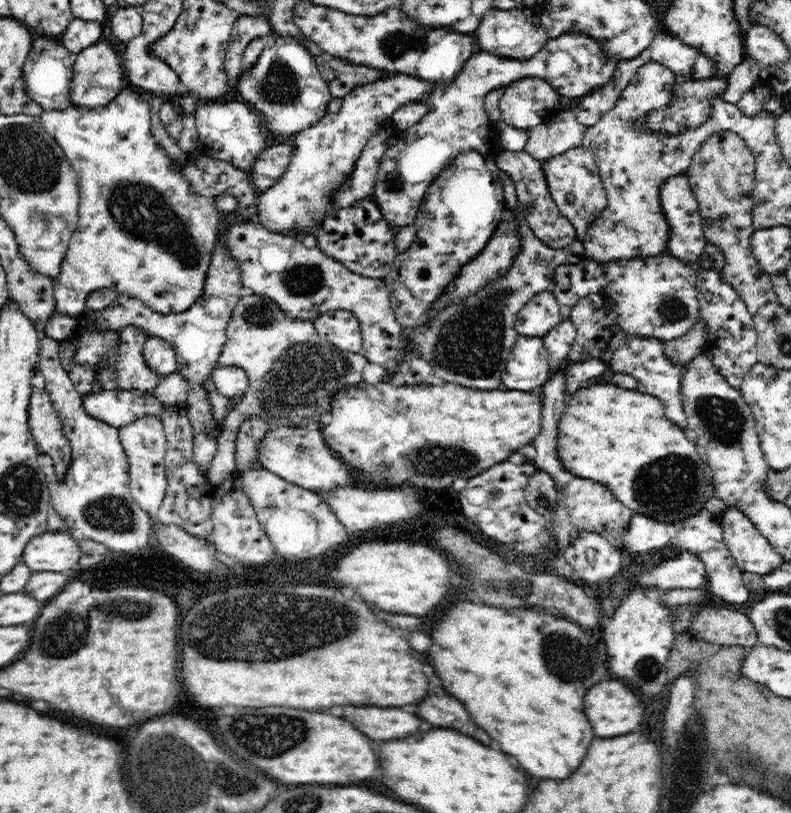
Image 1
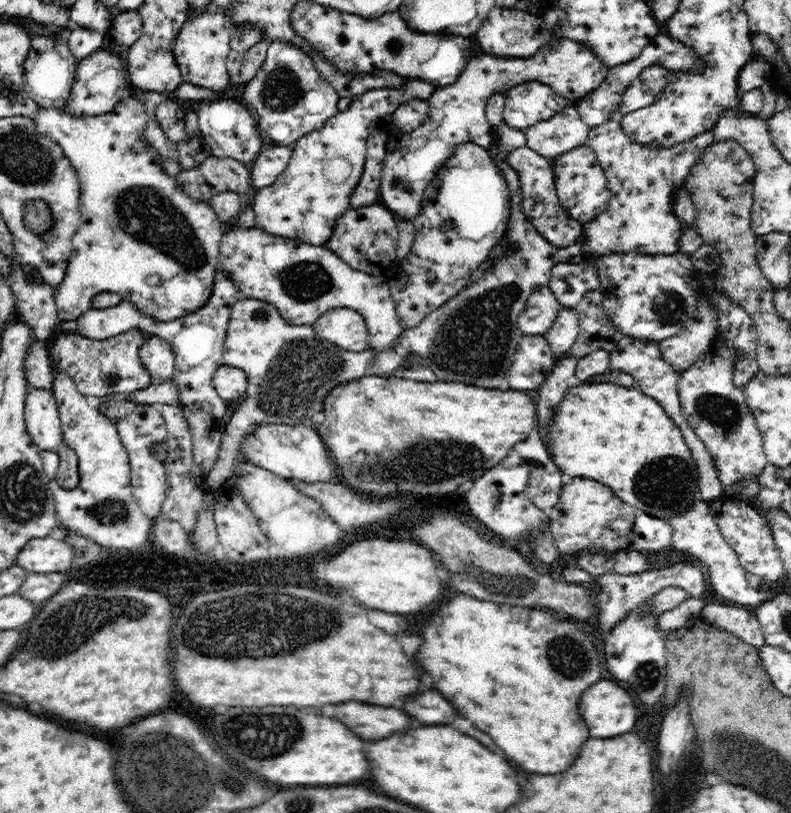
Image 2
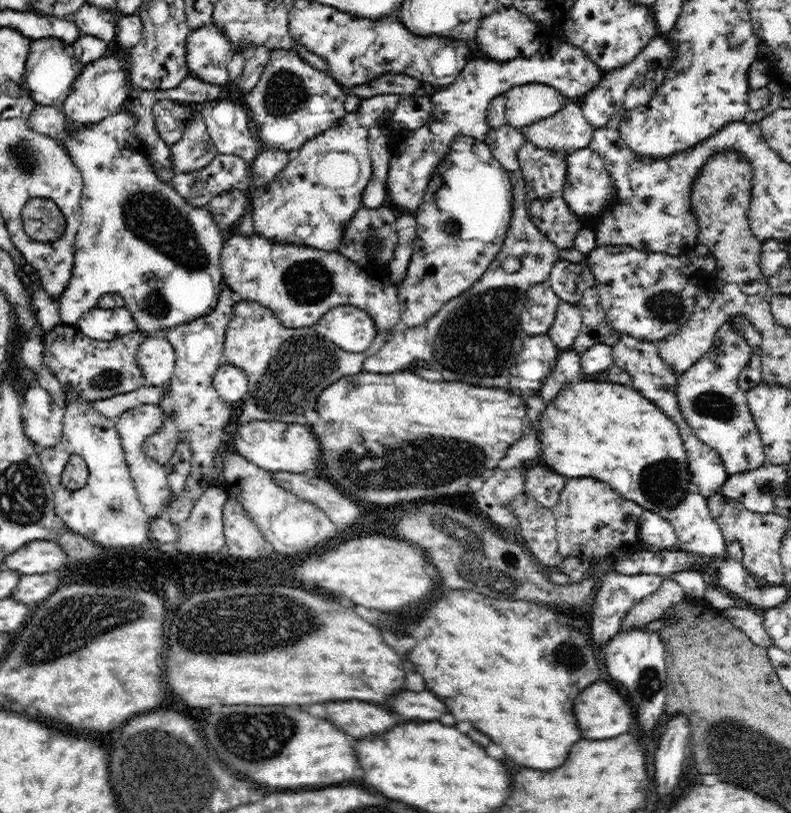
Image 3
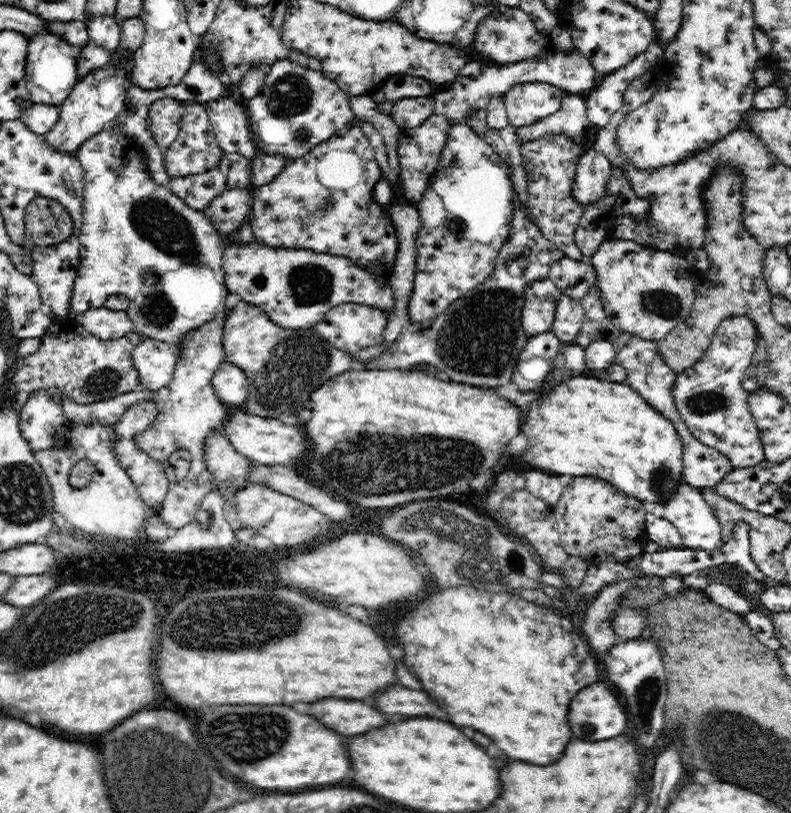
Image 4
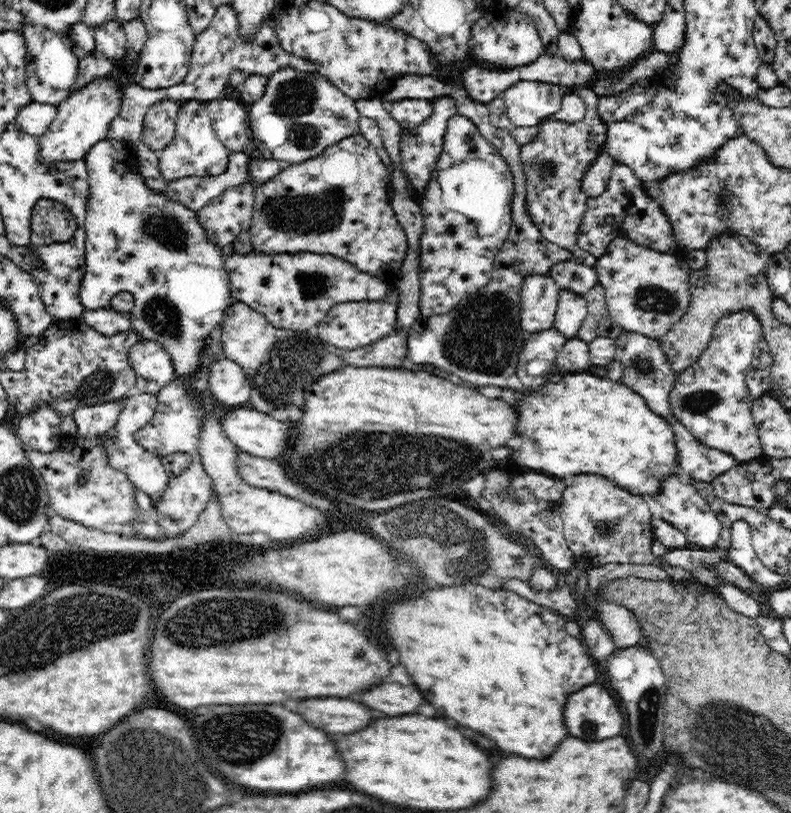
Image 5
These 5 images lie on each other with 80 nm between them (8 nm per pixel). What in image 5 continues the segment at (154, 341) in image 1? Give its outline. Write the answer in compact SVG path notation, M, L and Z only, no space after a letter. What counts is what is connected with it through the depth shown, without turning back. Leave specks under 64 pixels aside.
M141 340L130 347L127 355L137 378L136 388L142 392L155 395L174 379L174 365L160 343Z

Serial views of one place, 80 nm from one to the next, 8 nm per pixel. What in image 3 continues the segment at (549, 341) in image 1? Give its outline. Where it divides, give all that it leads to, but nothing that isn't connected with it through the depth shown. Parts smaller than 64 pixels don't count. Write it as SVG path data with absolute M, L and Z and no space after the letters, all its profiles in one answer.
M561 301L555 319L548 329L548 337L556 342L560 352L570 350L583 325L581 309L576 304Z

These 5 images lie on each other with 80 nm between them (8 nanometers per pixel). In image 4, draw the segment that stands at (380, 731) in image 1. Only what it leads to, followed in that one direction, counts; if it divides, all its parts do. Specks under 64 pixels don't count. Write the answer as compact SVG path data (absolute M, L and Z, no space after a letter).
M322 700L312 704L312 714L328 728L338 734L356 734L376 728L376 724L386 724L386 716L364 702L346 702L346 700Z

